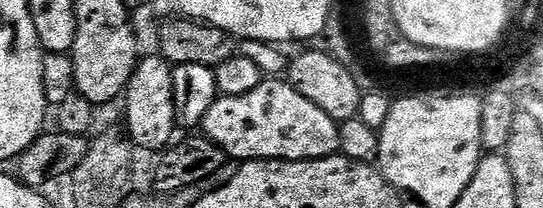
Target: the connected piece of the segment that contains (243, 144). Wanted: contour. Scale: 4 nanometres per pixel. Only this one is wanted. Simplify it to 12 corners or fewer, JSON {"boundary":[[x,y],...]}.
{"boundary":[[287,80],[217,96],[203,136],[237,162],[313,161],[340,125]]}

